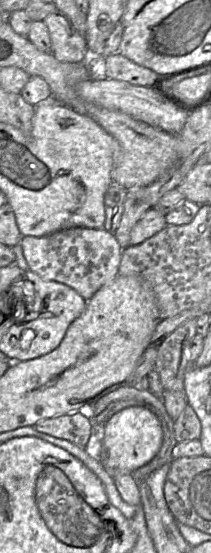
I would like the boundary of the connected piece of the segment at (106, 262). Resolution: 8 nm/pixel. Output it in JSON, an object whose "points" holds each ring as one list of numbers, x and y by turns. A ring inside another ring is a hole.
{"points":[[72,228,40,237,23,236,20,244,29,270,44,280,73,288,86,301,118,276,123,254,114,234,104,229]]}

